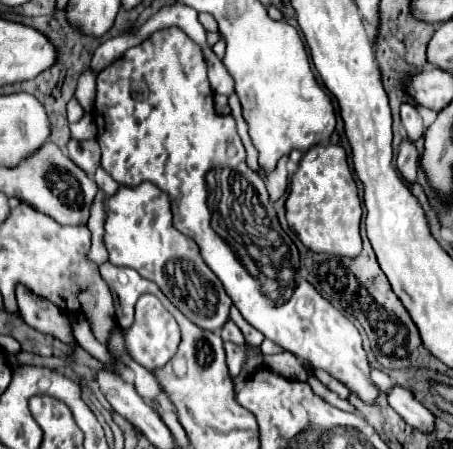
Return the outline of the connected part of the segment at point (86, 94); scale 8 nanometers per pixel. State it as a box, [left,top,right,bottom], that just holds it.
[75,71,95,113]

